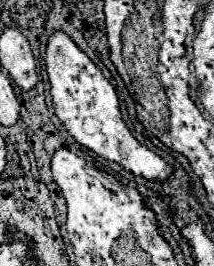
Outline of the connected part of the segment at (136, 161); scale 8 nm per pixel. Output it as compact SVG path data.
M55 32L49 38L47 52L47 74L51 82L51 96L55 104L55 114L67 128L67 132L85 148L93 150L105 160L111 160L123 166L127 172L141 176L151 182L165 184L173 176L173 166L157 156L153 150L145 148L127 128L119 112L119 98L111 82L103 76L103 72L89 60L85 52L77 48L77 44L65 34Z

